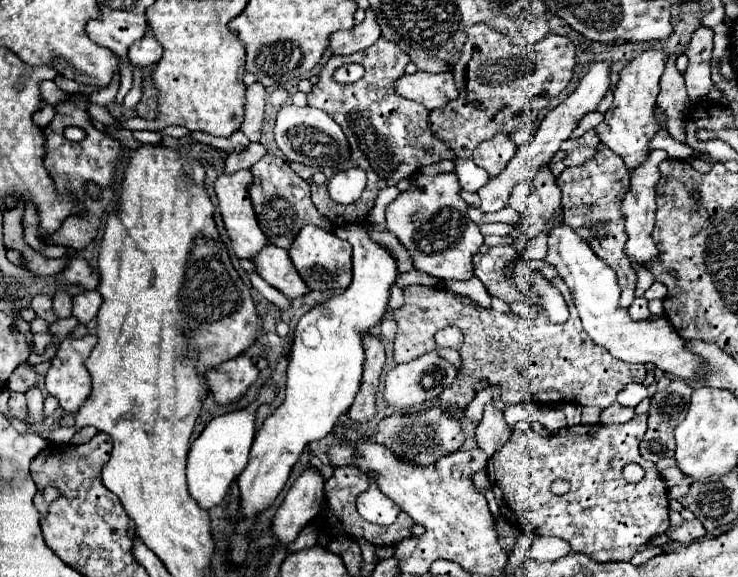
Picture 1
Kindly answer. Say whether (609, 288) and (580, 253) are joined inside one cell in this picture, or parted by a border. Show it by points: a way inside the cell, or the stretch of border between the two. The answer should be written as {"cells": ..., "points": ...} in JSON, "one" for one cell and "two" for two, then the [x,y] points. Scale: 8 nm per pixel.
{"cells":"one","points":[[591,276]]}

